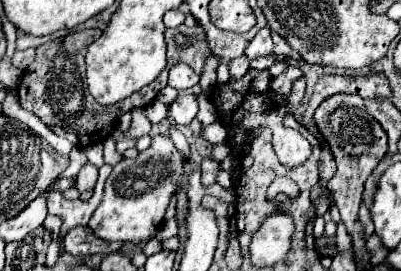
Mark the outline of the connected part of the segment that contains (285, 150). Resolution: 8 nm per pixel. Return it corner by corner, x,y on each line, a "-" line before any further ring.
279,107
270,114
247,112
243,120
243,127
251,129
260,126
269,127
273,132
273,149
279,161
285,167
303,165
311,155
309,141
295,129
283,127
283,119
287,117
287,109

